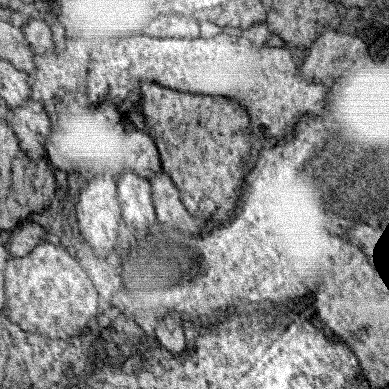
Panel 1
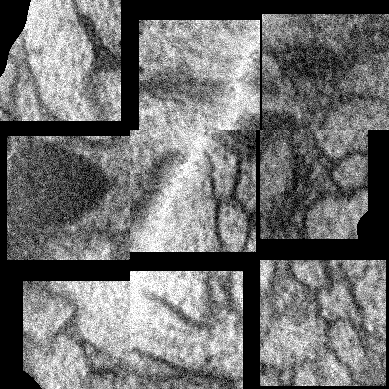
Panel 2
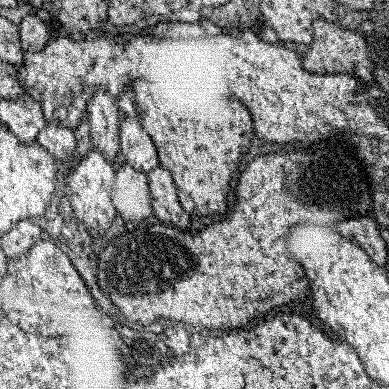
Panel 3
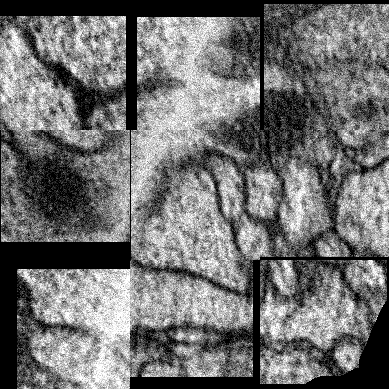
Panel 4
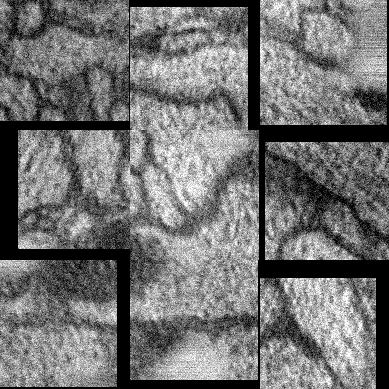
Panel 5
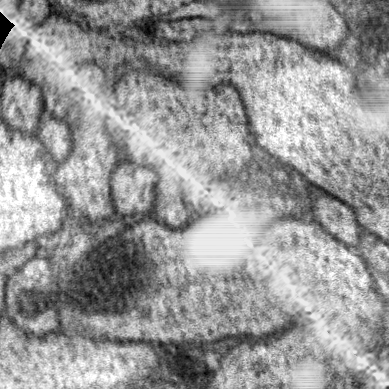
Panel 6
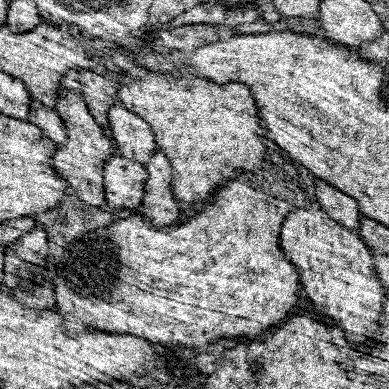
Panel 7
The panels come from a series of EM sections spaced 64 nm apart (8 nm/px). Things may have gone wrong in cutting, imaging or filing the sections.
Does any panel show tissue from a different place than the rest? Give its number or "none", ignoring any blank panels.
none

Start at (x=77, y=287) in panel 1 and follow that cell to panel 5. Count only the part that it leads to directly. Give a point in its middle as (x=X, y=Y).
(x=7, y=283)

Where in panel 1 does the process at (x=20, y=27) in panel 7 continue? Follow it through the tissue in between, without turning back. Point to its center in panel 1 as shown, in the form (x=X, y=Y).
(x=38, y=33)

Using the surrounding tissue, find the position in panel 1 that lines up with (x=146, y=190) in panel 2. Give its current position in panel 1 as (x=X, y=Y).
(x=243, y=182)

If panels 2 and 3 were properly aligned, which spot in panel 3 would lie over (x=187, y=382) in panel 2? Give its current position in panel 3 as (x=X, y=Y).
(x=134, y=24)

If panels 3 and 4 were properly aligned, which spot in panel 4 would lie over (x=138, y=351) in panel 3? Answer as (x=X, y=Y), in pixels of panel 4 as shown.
(x=269, y=37)

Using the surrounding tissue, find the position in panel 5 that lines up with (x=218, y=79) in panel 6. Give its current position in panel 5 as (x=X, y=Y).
(x=211, y=89)

